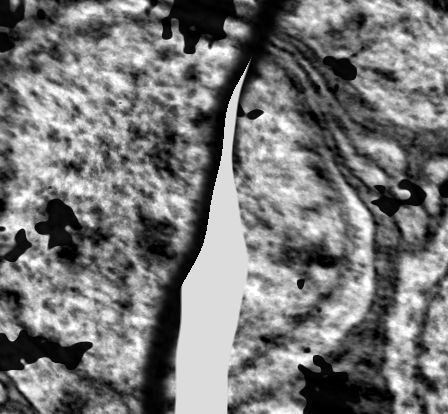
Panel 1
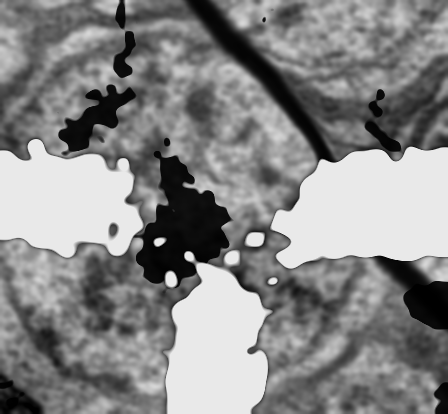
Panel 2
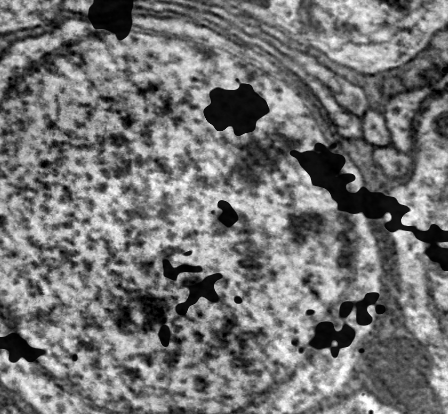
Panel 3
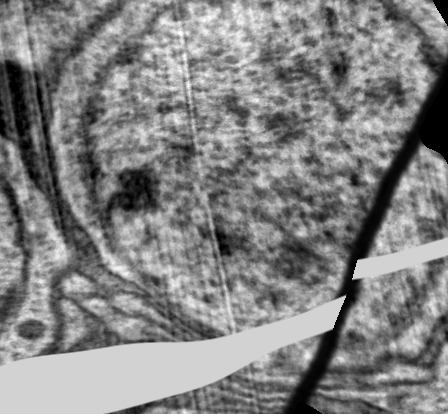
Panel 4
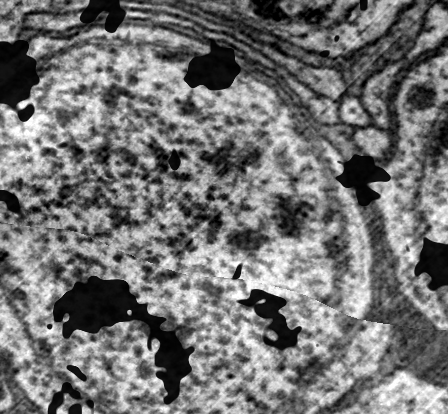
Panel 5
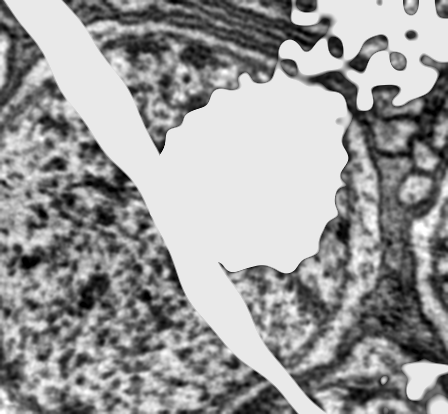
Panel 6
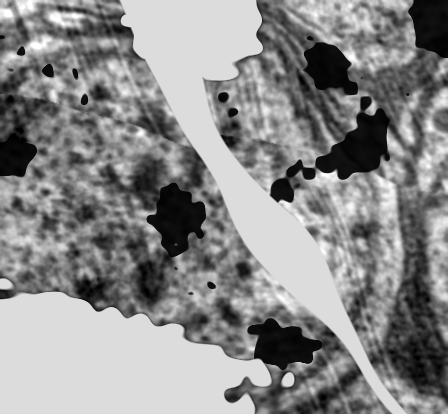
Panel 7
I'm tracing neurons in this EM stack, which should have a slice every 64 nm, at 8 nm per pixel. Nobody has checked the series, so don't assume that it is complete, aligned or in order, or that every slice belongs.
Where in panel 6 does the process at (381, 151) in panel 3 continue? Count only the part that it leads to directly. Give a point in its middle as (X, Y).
(414, 190)

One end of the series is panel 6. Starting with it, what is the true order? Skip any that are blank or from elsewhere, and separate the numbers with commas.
6, 2, 7, 1, 4, 5, 3

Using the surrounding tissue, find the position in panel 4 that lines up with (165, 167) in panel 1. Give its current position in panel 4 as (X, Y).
(311, 199)

